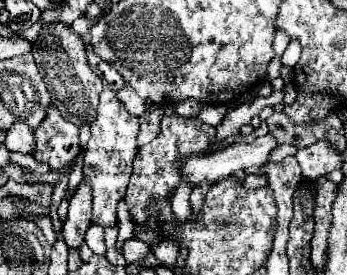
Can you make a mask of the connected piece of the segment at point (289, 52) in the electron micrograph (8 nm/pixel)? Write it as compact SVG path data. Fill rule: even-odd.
M290 41L284 55L282 55L282 63L288 65L288 67L294 67L298 63L298 59L300 59L300 53L302 53L300 45L296 41Z

